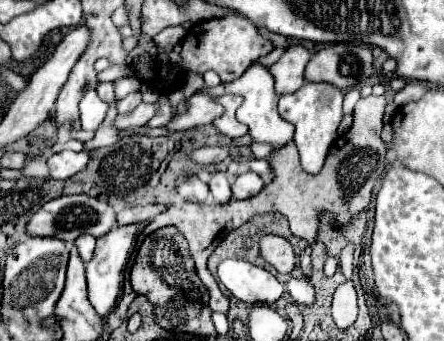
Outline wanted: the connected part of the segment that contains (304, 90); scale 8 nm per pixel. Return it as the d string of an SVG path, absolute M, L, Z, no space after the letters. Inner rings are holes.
M305 83L299 91L291 95L283 95L279 99L279 113L285 121L295 125L295 145L301 155L301 165L307 173L317 175L325 163L325 157L337 139L337 127L343 117L343 91L337 89L335 85L325 85L325 83Z

